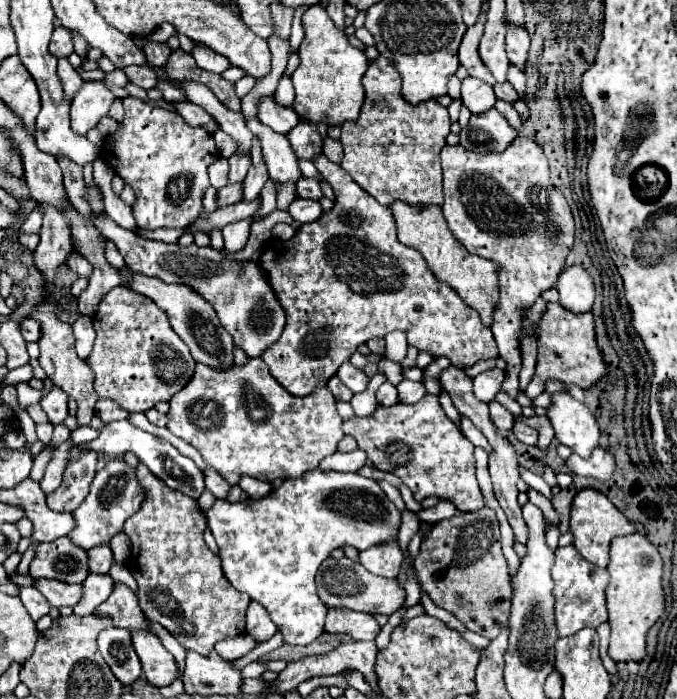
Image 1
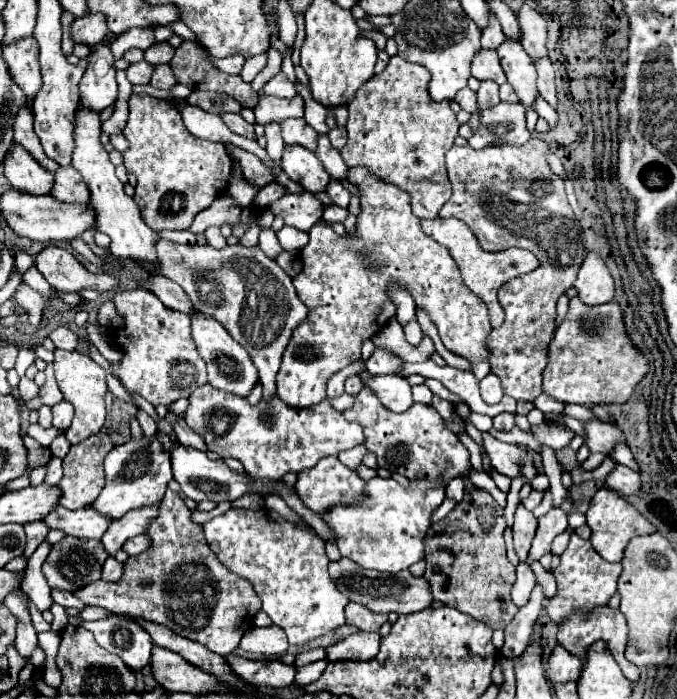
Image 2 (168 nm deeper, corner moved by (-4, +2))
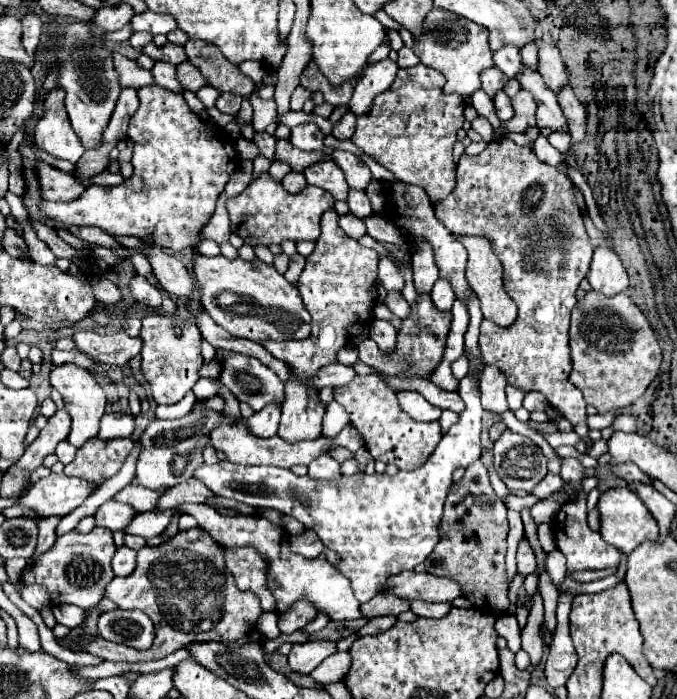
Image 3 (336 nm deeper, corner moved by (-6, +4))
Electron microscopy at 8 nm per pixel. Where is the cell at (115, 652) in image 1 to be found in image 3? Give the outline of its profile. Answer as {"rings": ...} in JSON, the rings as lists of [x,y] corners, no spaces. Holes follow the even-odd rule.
{"rings":[[[108,611],[98,619],[98,635],[106,641],[122,643],[138,651],[150,649],[156,629],[146,613],[140,611]]]}

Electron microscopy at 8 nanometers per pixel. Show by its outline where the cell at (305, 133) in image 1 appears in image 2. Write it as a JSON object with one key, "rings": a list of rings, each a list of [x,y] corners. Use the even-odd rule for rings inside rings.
{"rings":[[[320,135],[318,137],[318,151],[316,151],[316,155],[322,161],[322,165],[326,167],[326,171],[332,175],[332,179],[346,179],[348,177],[348,165],[344,163],[340,151],[336,151],[330,145],[328,135]]]}

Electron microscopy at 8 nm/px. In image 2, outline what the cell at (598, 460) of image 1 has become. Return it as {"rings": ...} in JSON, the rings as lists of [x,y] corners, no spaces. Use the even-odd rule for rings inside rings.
{"rings":[[[618,465],[610,475],[608,475],[608,487],[620,495],[636,495],[642,489],[642,479],[636,471]]]}

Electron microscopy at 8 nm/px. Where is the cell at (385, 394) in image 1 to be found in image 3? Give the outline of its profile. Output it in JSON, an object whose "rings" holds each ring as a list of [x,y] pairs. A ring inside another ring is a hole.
{"rings":[[[398,391],[396,397],[398,397],[400,409],[404,413],[408,413],[416,421],[434,421],[434,419],[440,419],[442,409],[430,405],[420,393],[416,393],[416,391]]]}

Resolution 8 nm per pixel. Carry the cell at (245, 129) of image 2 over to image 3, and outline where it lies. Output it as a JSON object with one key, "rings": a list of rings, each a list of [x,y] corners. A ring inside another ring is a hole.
{"rings":[[[256,131],[254,133],[254,145],[260,149],[260,155],[264,155],[266,159],[274,159],[274,145],[276,139],[272,135],[268,135],[266,131]]]}

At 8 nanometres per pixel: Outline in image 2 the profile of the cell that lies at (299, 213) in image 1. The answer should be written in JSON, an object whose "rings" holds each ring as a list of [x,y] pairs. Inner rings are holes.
{"rings":[[[326,205],[326,211],[322,215],[322,219],[328,223],[344,223],[346,217],[348,217],[348,211],[342,207],[336,207],[336,205]]]}

